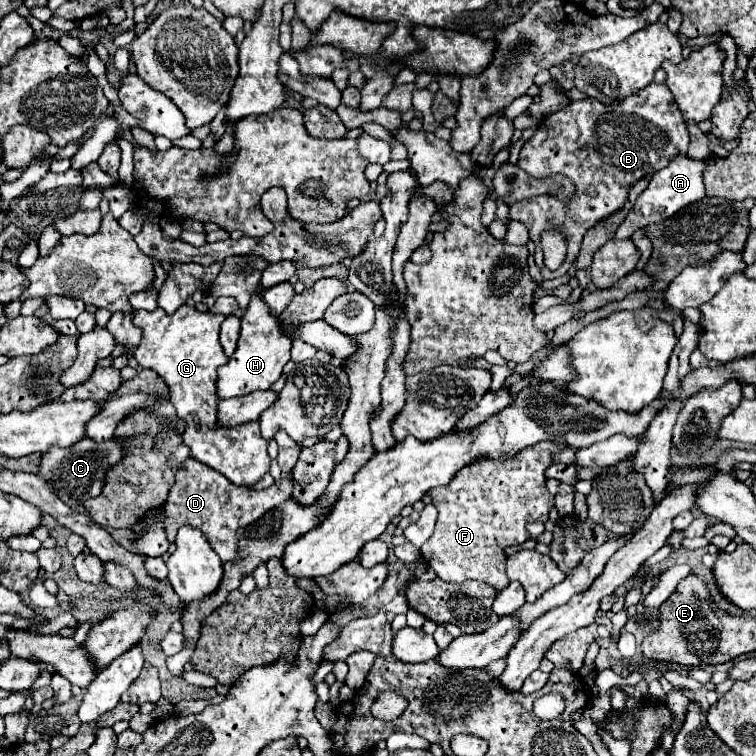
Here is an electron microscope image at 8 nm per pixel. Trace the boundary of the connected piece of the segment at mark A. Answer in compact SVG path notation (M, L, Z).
M686 154L676 156L666 168L658 170L652 180L650 186L646 188L646 192L642 192L642 196L638 196L638 200L634 202L630 214L626 216L626 220L622 222L622 226L616 230L614 238L618 240L626 240L630 238L636 230L648 226L648 224L658 224L670 216L674 216L678 210L682 210L688 204L694 204L698 200L702 200L704 194L704 182L702 182L702 172L706 168L706 160L694 160Z

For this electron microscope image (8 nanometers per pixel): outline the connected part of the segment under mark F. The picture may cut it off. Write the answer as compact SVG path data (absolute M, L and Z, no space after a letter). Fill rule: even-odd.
M536 444L534 448L526 448L526 452L518 452L514 460L478 460L478 464L462 468L462 472L458 472L458 476L446 488L434 488L434 492L430 492L432 504L438 508L438 520L434 534L422 544L420 554L424 562L438 574L438 578L446 582L482 580L496 590L504 590L508 586L510 580L504 572L504 548L524 544L530 538L526 530L528 522L548 522L548 512L554 508L554 496L546 488L544 470L552 464L552 456L562 450L566 448L554 448L554 444Z

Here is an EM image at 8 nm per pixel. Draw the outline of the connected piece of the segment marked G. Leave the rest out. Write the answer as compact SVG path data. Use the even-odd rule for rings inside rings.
M182 306L174 314L162 312L162 308L156 308L150 314L136 312L134 326L142 330L142 342L134 350L134 358L142 368L154 370L166 382L170 402L176 406L178 418L186 422L182 440L186 446L190 446L192 456L224 474L230 482L238 486L250 486L268 472L268 442L260 436L258 422L236 428L218 426L220 398L216 394L216 370L228 360L218 342L218 330L222 322L222 314L198 312L190 306ZM192 416L198 418L198 426Z

